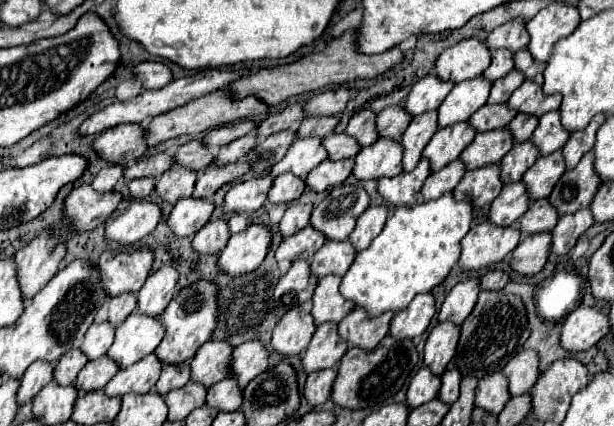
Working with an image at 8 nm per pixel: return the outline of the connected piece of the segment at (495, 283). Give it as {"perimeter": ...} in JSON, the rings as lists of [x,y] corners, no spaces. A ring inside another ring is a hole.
{"perimeter":[[[491,269],[481,277],[481,289],[491,289],[491,291],[501,291],[509,283],[509,273]]]}

